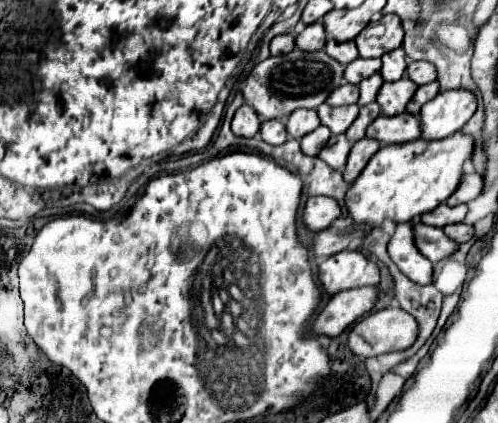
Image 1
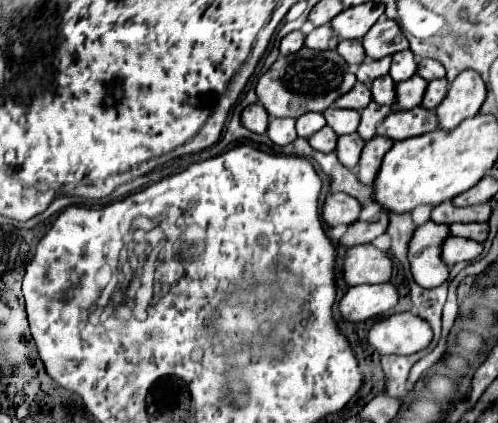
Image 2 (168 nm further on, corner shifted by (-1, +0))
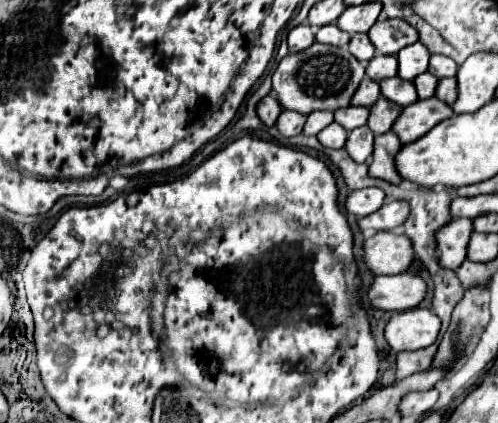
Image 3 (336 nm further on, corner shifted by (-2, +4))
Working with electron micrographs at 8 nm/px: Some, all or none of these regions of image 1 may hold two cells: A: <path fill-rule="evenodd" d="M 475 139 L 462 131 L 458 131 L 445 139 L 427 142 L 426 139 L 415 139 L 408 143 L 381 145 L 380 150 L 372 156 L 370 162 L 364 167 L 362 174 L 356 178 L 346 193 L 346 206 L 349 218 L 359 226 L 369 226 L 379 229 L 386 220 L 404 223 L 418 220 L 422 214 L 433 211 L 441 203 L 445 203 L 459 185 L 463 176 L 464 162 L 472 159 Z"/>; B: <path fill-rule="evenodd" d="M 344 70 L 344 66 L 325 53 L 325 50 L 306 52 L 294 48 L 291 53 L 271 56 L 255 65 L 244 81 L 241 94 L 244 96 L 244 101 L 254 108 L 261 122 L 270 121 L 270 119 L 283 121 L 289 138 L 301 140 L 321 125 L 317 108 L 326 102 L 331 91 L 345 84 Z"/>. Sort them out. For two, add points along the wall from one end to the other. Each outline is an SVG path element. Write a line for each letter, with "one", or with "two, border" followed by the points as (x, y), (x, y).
A: one
B: two, border (316, 110), (297, 109), (285, 121)

